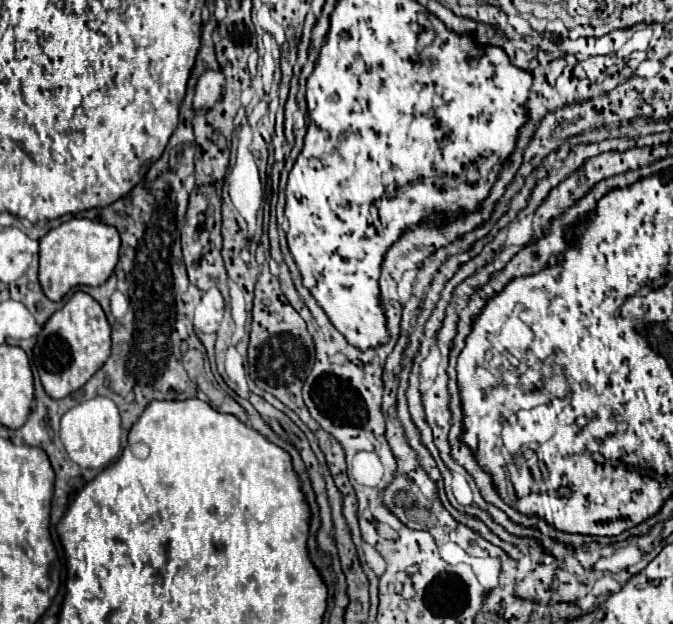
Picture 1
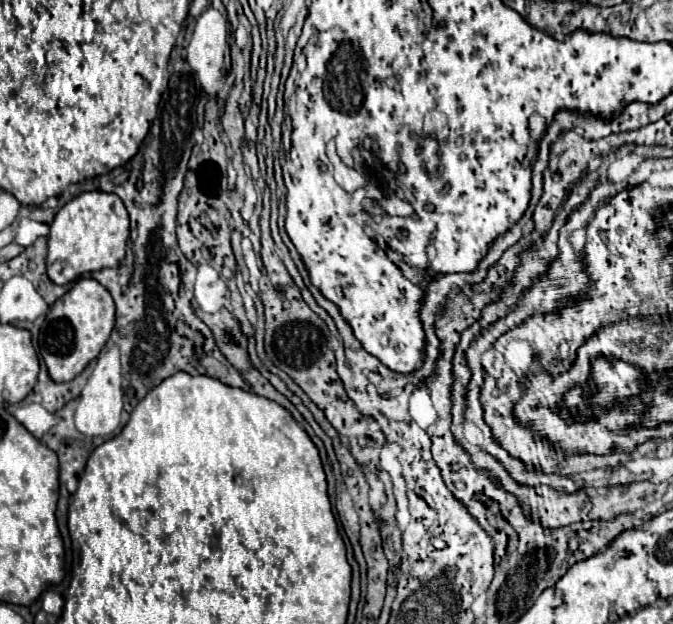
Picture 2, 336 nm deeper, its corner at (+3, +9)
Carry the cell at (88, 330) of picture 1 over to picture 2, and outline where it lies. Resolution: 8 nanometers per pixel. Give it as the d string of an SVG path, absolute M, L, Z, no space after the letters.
M79 278L47 312L39 332L39 354L55 382L73 380L103 350L115 324L115 304L105 286L93 278Z

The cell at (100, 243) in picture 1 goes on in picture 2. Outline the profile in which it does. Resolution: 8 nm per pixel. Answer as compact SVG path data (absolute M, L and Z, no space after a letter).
M83 192L75 200L67 202L57 214L55 220L49 226L49 236L47 236L47 276L55 284L71 284L79 276L103 270L103 268L117 268L121 260L125 258L125 244L129 238L129 214L117 194L107 194L107 192Z

